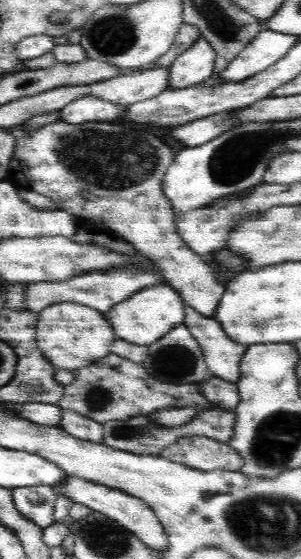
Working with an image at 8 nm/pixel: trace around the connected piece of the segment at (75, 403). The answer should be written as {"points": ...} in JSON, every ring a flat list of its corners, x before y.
{"points":[[110,353,93,365,76,371,76,379,64,386,63,396,57,401,61,409,70,409,104,425,111,420,124,420,152,414,169,406,208,406,208,398,196,384,172,385,154,379,141,364]]}

